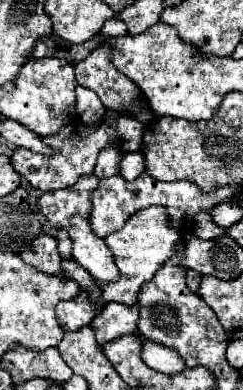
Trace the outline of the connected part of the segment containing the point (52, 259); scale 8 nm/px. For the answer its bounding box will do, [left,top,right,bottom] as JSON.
[20,234,62,276]

